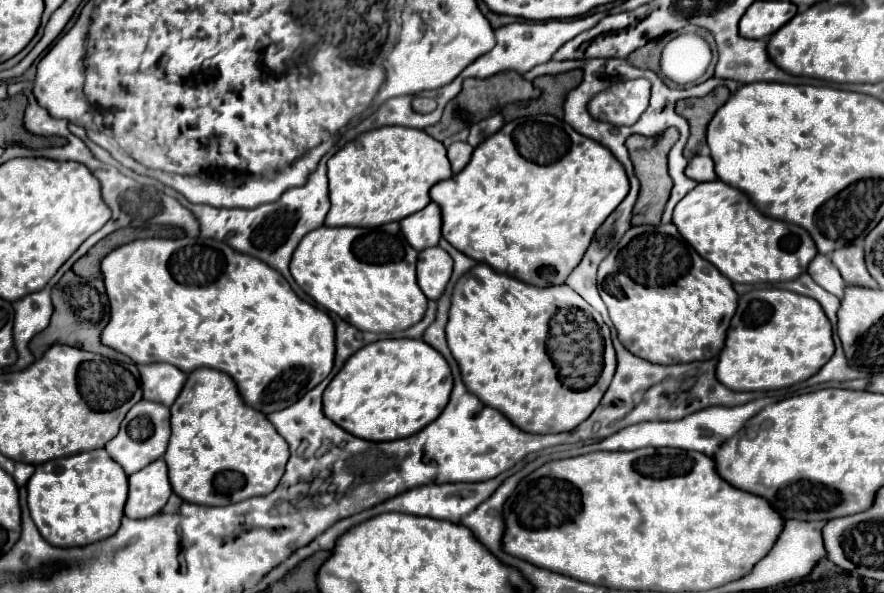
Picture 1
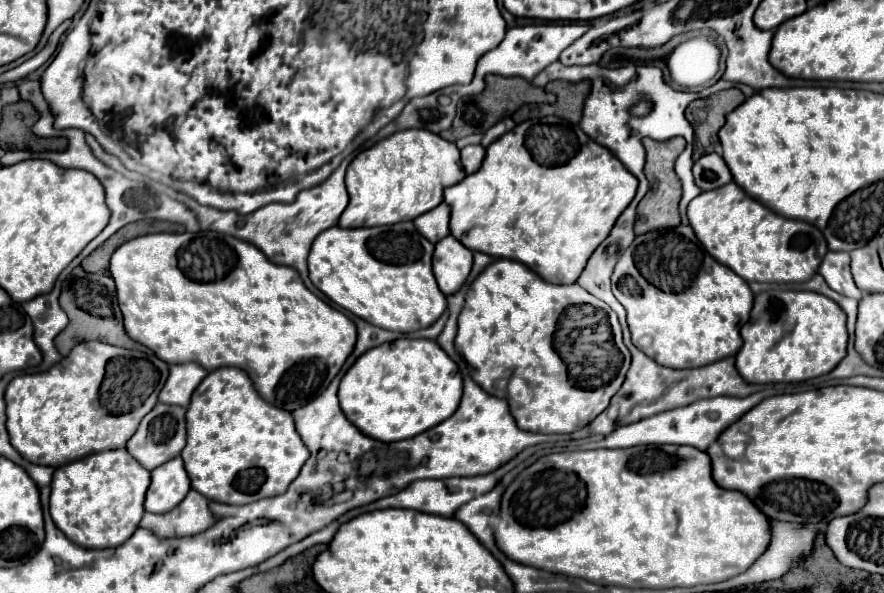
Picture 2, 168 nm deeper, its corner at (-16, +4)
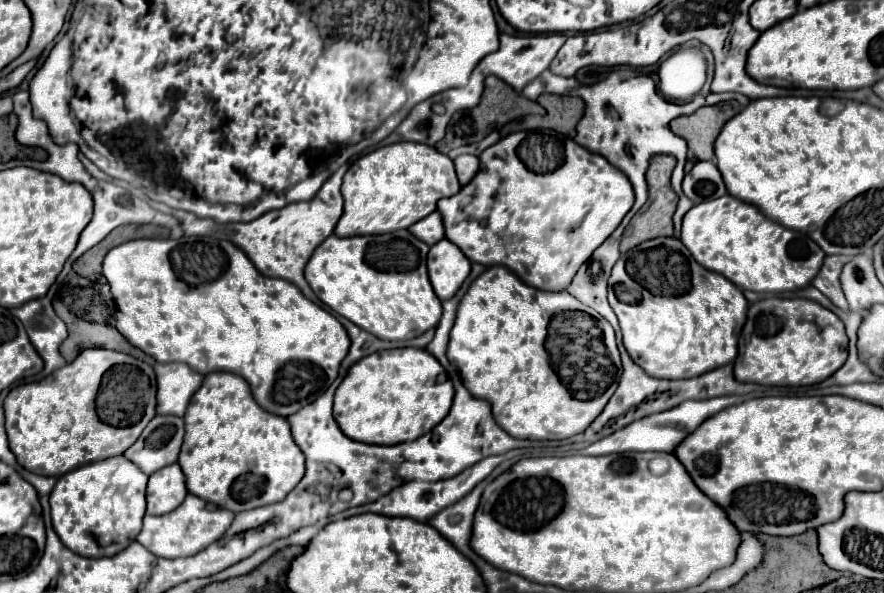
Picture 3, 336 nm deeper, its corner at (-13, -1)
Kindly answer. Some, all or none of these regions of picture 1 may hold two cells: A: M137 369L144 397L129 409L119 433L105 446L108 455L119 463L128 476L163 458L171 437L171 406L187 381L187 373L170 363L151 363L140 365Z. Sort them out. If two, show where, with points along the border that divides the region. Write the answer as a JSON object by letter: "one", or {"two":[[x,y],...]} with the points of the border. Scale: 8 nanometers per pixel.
{"A":{"two":[[143,399],[153,400],[170,408]]}}

